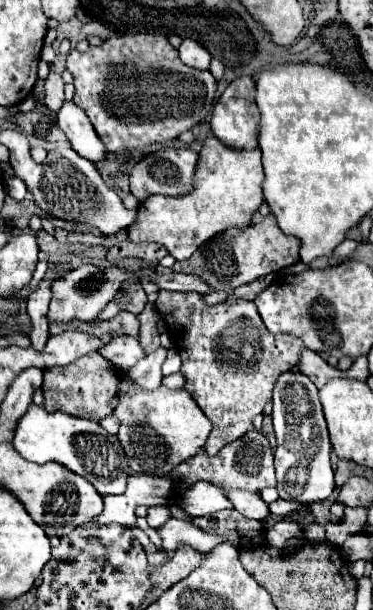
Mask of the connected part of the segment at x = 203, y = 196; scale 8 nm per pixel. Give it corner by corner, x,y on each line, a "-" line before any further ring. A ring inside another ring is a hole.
212,134
200,150
200,160
196,166
194,188
182,198
150,196
138,206
138,218
128,228
128,238
132,242
158,242
176,260
188,260
200,244
210,240
228,228
246,228
252,224
252,214
258,212
262,198
264,170
260,162
262,152
232,150

